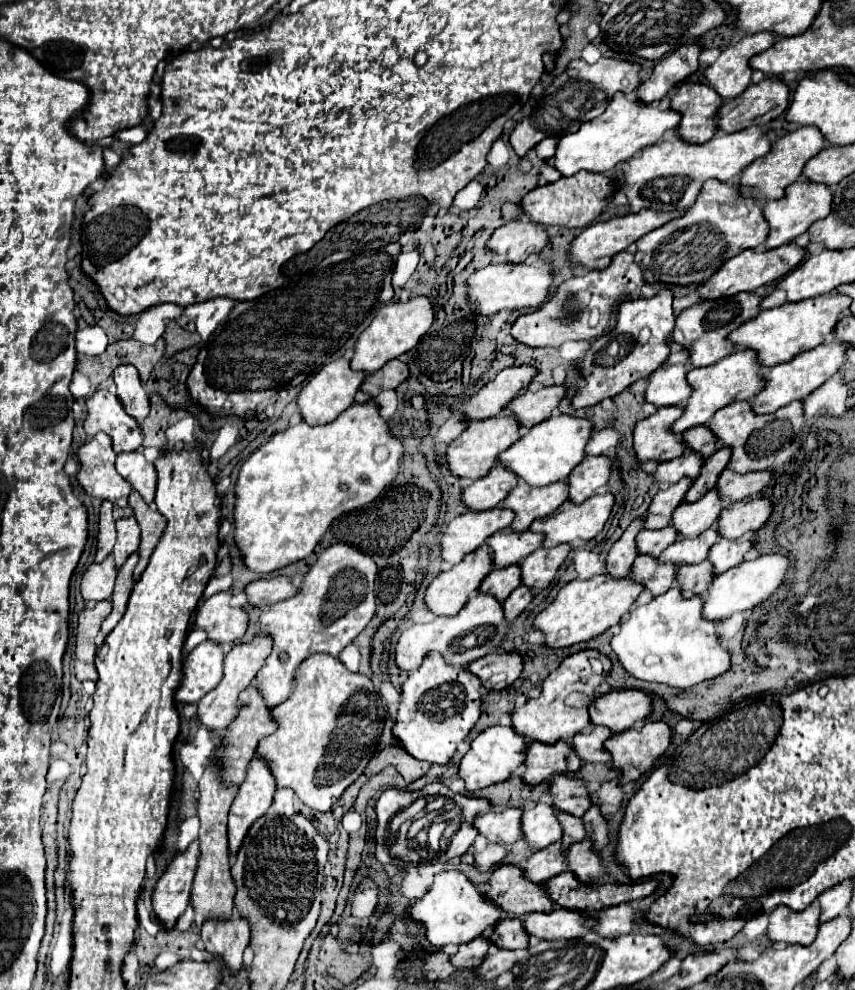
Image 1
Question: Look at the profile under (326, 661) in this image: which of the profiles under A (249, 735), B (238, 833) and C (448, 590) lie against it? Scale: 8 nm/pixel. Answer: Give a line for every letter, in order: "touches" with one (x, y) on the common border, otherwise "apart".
A: touches (270, 733)
B: touches (269, 769)
C: apart

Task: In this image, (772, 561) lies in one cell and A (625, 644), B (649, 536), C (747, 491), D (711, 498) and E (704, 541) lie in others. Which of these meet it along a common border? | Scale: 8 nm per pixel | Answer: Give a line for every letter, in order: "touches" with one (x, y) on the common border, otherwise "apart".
A: touches (703, 611)
B: apart
C: apart
D: apart
E: apart

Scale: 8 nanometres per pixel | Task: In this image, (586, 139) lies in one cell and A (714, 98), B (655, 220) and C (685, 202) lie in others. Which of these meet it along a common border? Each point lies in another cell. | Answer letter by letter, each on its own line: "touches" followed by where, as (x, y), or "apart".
A: touches (680, 114)
B: apart
C: touches (641, 150)

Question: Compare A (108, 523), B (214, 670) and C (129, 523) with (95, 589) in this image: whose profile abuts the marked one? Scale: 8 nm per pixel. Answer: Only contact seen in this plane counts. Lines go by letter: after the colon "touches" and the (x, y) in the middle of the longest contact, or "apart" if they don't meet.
A: touches (103, 560)
B: apart
C: touches (114, 560)

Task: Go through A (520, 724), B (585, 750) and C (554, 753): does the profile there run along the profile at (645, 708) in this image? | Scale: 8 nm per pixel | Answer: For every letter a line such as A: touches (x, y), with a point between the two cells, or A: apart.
A: touches (588, 711)
B: touches (606, 726)
C: apart

